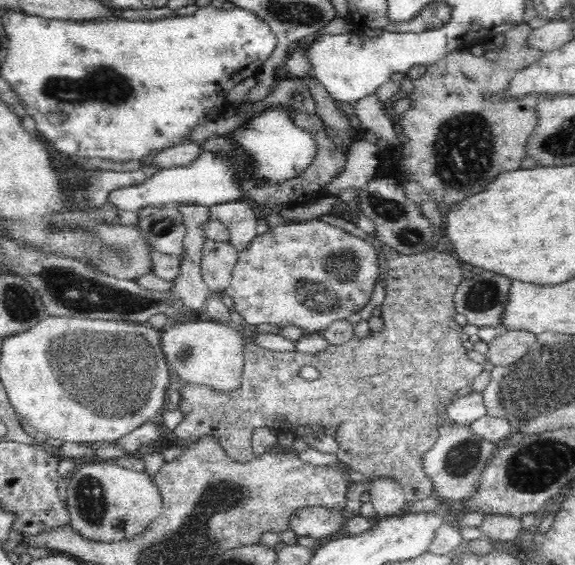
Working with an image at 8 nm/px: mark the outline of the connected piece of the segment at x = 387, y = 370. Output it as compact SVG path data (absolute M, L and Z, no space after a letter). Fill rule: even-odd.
M387 244L379 245L379 252L384 265L383 285L386 289L381 305L384 321L381 331L370 332L363 339L354 337L341 345L328 344L323 351L312 354L297 350L269 351L257 345L253 337L242 336L244 373L239 389L223 393L205 385L181 385L177 408L185 419L173 430L178 448L185 450L206 436L213 436L233 461L245 463L254 457L251 443L255 429L272 429L279 434L313 424L323 428L337 427L335 439L339 445L336 457L343 466L359 471L370 480L381 476L394 478L405 487L408 502L435 495L431 478L427 477L422 466L423 455L439 437L439 419L443 418L443 423L454 424L446 417L447 405L453 403L457 392L469 387L487 367L469 359L461 341L463 328L453 319L456 314L454 293L458 283L463 281L461 261L449 253L432 249L403 255ZM305 366L317 369L319 378L310 382L301 378L301 369Z

